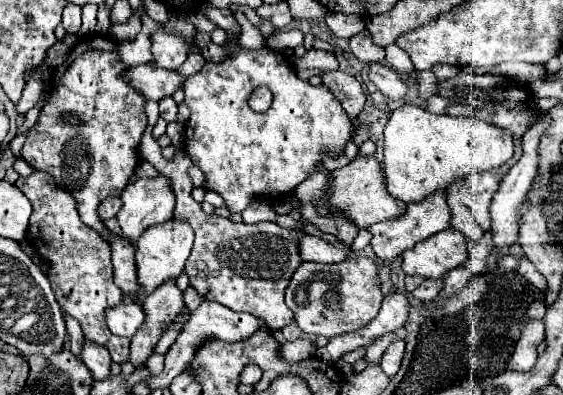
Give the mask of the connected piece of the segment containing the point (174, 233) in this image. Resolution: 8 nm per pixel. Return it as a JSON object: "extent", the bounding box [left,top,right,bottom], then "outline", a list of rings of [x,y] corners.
{"extent":[136,217,194,293],"outline":[[[176,217],[168,219],[166,223],[152,225],[140,235],[140,241],[136,241],[138,247],[136,265],[138,265],[138,281],[146,289],[146,293],[152,293],[156,285],[168,279],[176,279],[182,273],[184,263],[192,251],[192,243],[194,243],[194,229],[186,221],[180,221]]]}

